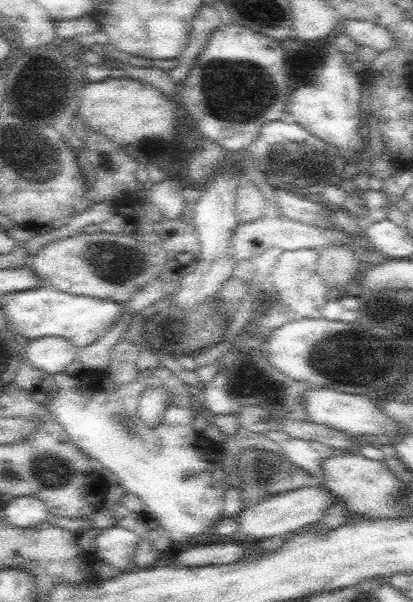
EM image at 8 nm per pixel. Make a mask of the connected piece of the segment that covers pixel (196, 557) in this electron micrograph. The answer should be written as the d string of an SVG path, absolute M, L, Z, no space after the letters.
M233 541L219 545L195 545L191 549L183 551L172 565L181 567L201 567L204 565L227 565L241 561L247 555L247 549L243 545L237 545Z

